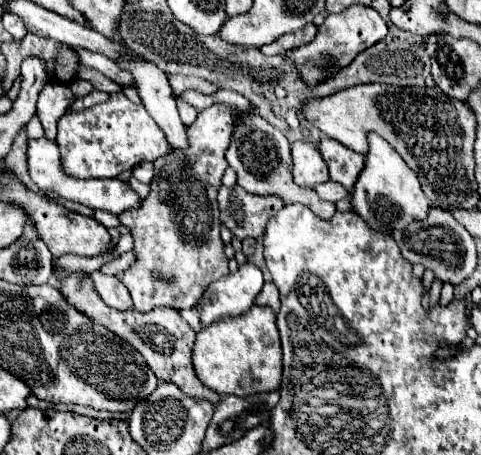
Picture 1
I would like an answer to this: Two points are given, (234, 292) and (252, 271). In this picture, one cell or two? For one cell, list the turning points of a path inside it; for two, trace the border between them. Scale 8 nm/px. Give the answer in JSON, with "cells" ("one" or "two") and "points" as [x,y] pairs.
{"cells":"one","points":[[244,282]]}

